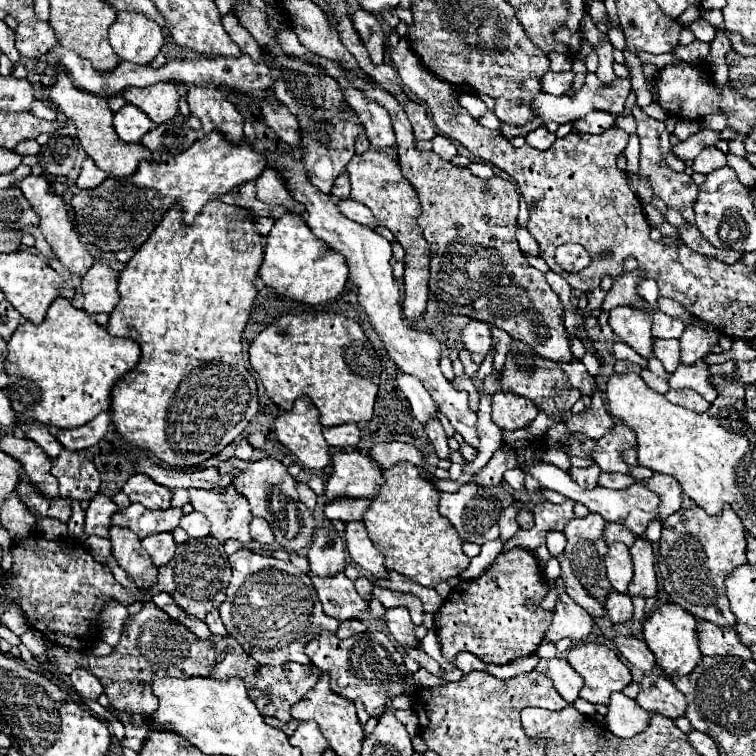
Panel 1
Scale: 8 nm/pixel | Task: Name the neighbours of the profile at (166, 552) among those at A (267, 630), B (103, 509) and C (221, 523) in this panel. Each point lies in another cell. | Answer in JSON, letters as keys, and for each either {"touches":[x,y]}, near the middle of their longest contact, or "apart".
{"A":"apart","B":"apart","C":"apart"}

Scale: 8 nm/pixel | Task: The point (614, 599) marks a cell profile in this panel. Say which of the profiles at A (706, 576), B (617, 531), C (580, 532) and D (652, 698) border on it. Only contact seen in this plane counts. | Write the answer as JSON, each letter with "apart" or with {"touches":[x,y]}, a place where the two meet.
{"A":"apart","B":"apart","C":{"touches":[607,595]},"D":"apart"}

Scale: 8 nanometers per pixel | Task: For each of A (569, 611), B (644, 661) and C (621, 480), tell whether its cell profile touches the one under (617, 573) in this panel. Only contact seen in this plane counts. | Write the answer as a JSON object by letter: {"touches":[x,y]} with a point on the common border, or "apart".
{"A":"apart","B":"apart","C":"apart"}

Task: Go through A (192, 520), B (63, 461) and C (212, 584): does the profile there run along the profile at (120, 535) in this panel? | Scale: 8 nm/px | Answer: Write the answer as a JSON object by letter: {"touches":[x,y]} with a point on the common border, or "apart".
{"A":"apart","B":"apart","C":{"touches":[155,581]}}

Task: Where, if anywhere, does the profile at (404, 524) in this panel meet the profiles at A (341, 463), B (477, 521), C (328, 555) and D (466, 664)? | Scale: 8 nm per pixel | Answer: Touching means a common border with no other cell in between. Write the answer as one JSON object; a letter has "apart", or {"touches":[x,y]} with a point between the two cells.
{"A":{"touches":[380,484]},"B":{"touches":[447,519]},"C":"apart","D":"apart"}

